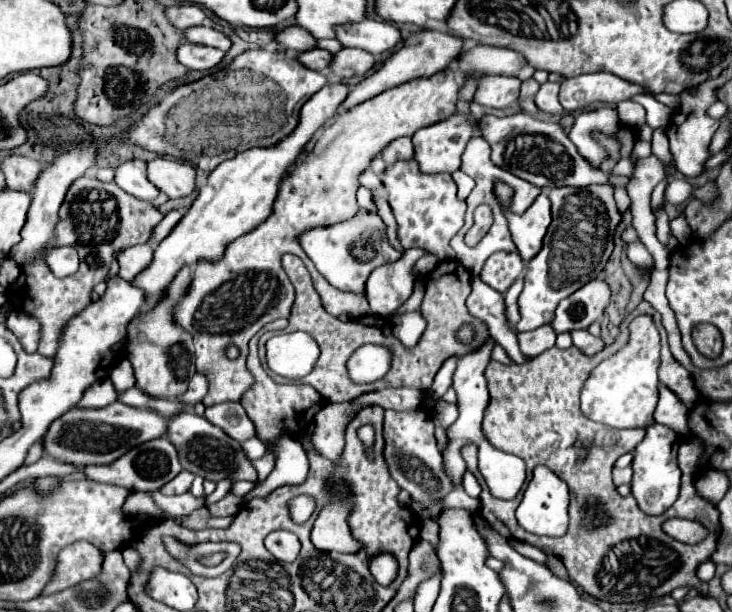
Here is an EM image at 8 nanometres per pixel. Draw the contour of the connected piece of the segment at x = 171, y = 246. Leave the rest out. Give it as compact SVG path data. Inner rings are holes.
M344 83L322 87L318 93L314 93L314 97L310 97L310 101L306 101L306 105L302 107L302 121L298 123L298 129L294 129L294 133L286 137L282 145L274 145L270 149L254 147L242 151L234 159L220 163L208 175L208 183L200 187L198 199L192 203L188 213L172 229L172 233L156 247L152 265L134 279L134 285L144 289L146 299L160 297L184 265L194 265L198 259L214 261L222 255L224 247L230 241L234 241L242 233L248 233L250 229L254 229L254 225L262 223L270 215L282 177L286 175L288 167L298 159L312 135L338 113L340 95L348 95L348 87Z

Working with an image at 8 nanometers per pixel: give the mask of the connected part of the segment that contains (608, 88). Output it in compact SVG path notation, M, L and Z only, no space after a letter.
M610 73L578 75L572 79L560 81L560 103L568 111L580 109L596 101L620 103L624 99L630 99L636 93L644 93L644 89L640 85L628 83Z

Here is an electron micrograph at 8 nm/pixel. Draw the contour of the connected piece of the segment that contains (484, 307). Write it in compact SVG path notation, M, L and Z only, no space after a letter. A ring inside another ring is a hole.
M480 277L472 279L472 293L466 299L466 307L472 317L486 323L494 341L506 349L514 363L530 361L530 357L524 357L524 353L518 349L516 333L506 323L504 297L498 291L490 289Z

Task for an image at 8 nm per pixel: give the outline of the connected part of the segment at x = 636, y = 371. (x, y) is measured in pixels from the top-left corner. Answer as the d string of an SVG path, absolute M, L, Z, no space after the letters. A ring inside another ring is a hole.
M640 315L630 323L630 341L610 359L602 361L588 375L582 391L580 403L582 413L598 423L628 429L646 427L652 423L654 405L658 403L658 369L660 365L660 337L652 323L652 317Z

